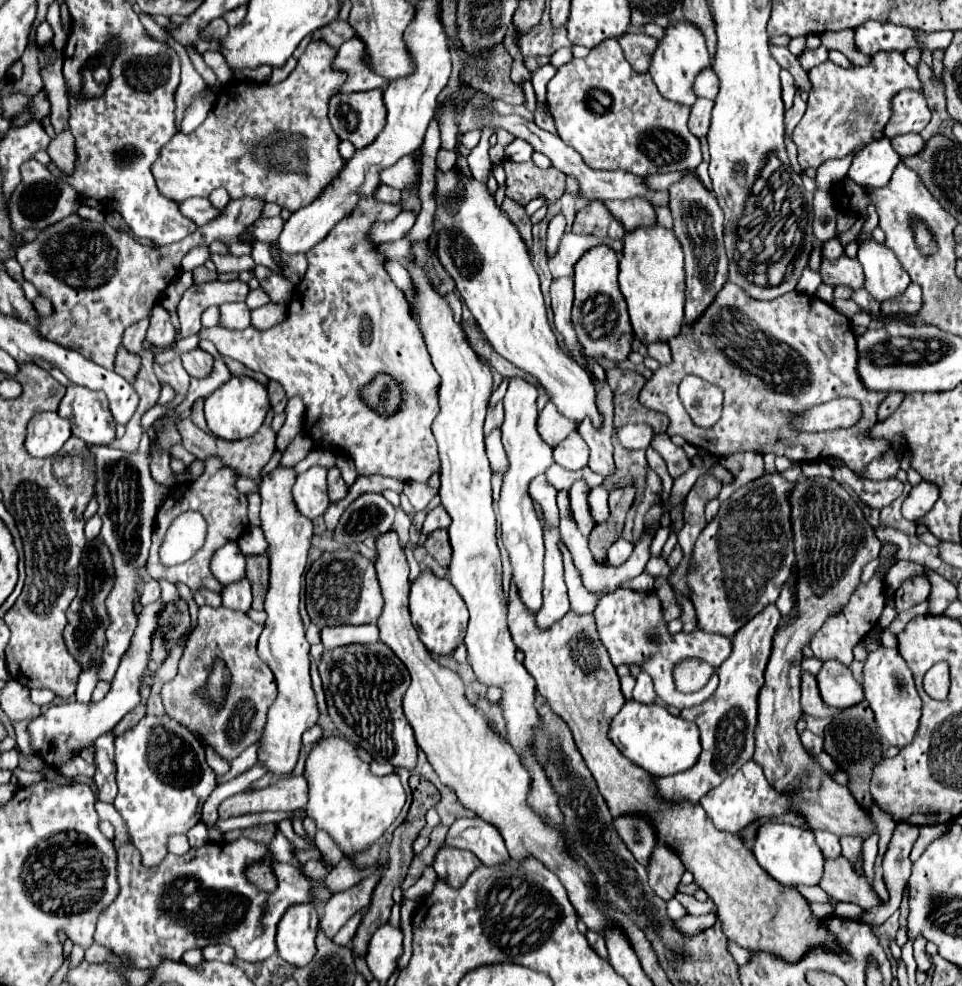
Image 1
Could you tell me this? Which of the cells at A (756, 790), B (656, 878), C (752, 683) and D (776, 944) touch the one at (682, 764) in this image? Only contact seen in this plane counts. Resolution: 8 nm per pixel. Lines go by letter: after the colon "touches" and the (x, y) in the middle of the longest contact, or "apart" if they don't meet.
A: apart
B: apart
C: touches (697, 757)
D: touches (617, 747)

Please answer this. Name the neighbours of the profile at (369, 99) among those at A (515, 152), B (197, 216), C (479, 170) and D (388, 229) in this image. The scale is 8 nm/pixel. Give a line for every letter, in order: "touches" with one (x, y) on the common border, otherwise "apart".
A: apart
B: apart
C: apart
D: apart

